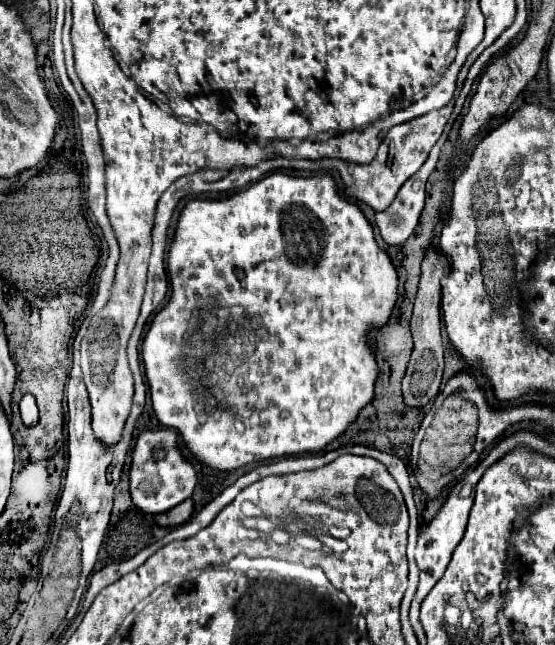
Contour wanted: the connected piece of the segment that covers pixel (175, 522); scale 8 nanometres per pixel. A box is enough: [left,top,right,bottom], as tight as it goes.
[154,498,194,528]

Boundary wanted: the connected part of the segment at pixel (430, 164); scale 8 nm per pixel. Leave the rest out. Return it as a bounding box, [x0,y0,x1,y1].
[376,156,436,244]

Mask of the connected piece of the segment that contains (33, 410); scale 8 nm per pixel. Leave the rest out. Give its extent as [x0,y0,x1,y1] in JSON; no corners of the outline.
[20,394,38,428]

